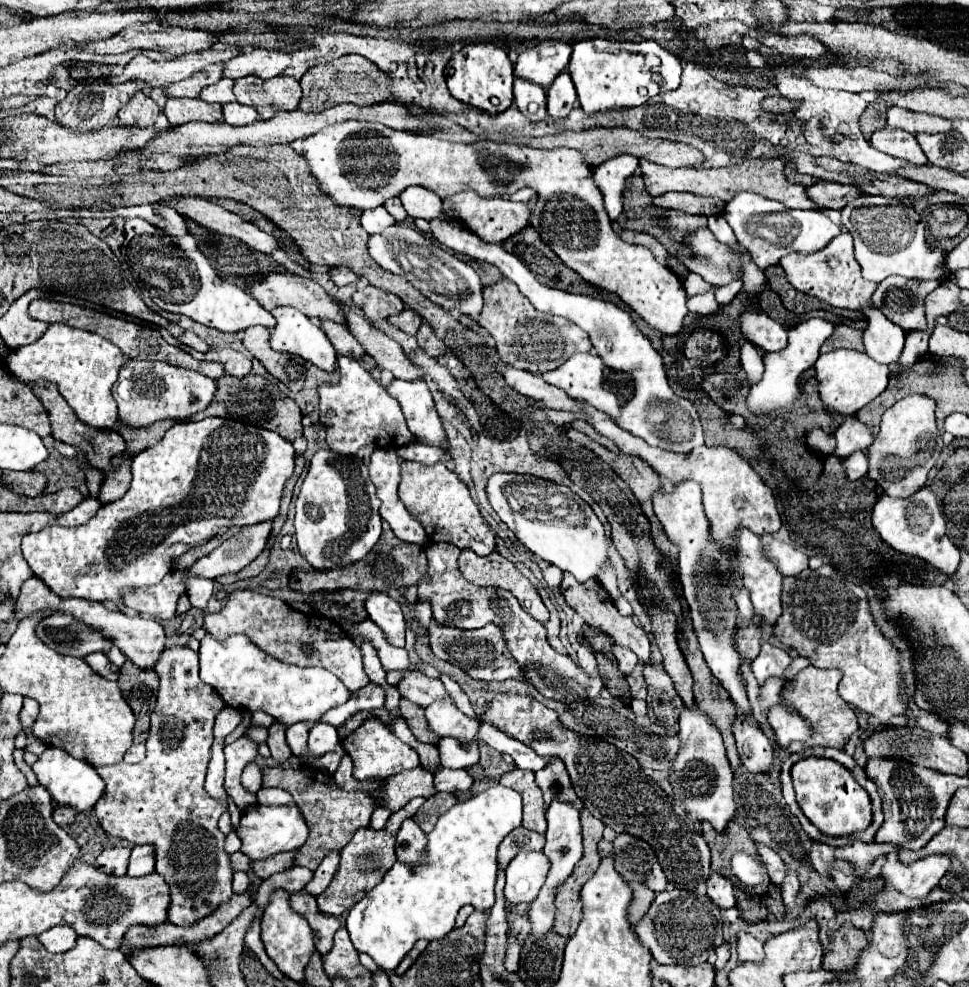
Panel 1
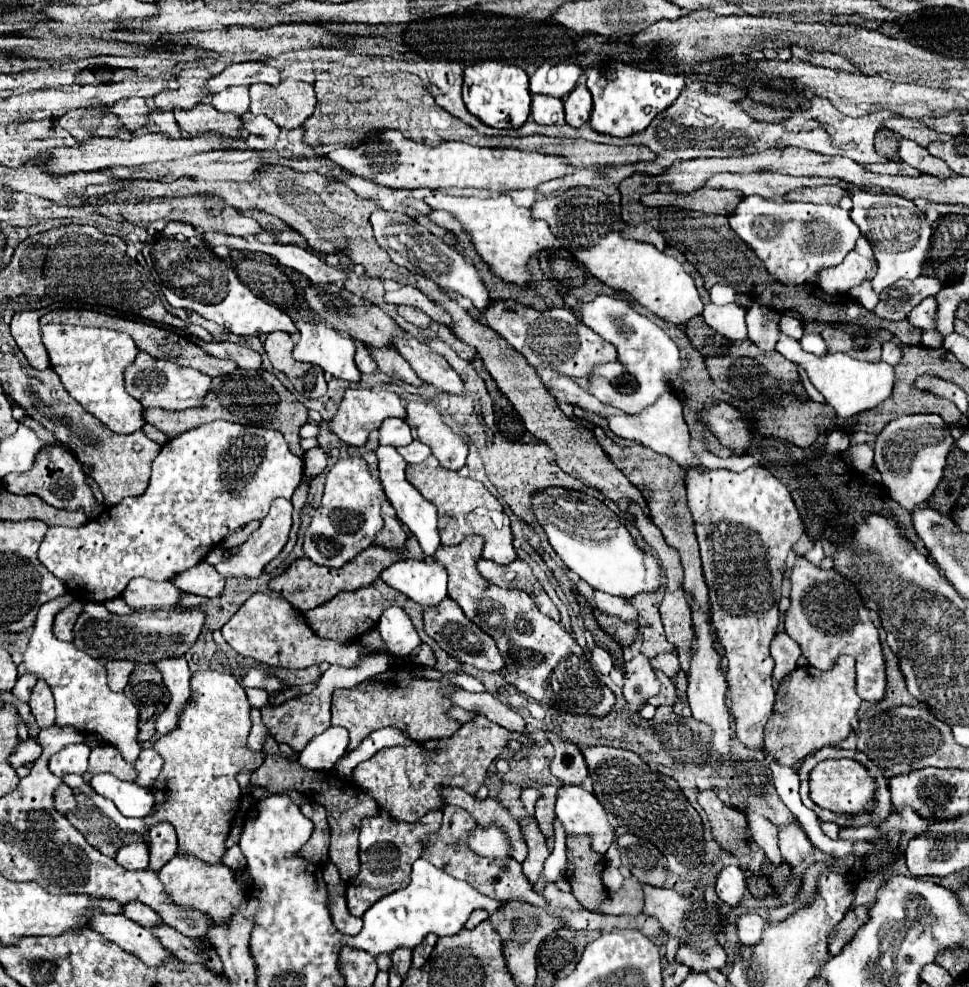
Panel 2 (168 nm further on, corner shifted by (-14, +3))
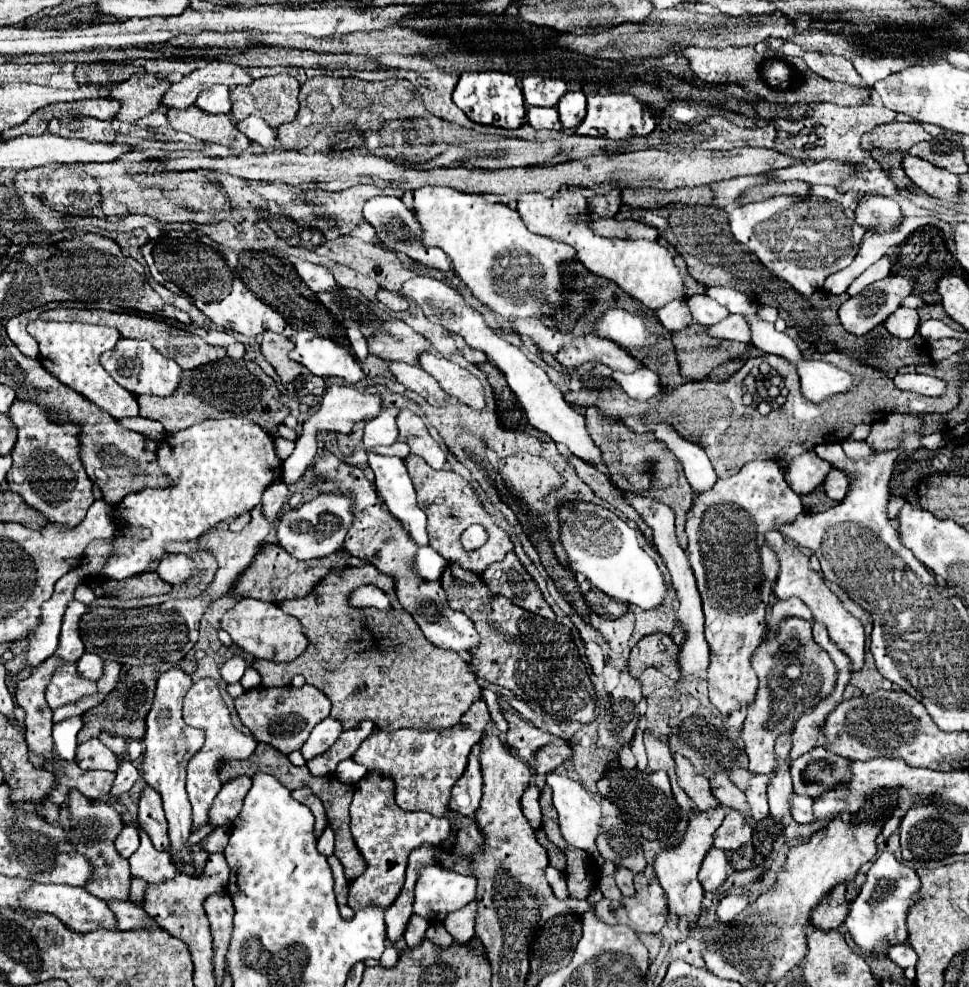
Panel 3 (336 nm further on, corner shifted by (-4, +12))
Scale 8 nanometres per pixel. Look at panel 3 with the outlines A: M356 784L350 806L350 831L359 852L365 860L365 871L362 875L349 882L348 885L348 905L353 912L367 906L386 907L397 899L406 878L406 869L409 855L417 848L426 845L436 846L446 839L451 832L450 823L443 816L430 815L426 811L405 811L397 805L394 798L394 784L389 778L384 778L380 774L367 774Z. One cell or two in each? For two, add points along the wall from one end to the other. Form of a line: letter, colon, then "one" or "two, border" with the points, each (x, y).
A: one

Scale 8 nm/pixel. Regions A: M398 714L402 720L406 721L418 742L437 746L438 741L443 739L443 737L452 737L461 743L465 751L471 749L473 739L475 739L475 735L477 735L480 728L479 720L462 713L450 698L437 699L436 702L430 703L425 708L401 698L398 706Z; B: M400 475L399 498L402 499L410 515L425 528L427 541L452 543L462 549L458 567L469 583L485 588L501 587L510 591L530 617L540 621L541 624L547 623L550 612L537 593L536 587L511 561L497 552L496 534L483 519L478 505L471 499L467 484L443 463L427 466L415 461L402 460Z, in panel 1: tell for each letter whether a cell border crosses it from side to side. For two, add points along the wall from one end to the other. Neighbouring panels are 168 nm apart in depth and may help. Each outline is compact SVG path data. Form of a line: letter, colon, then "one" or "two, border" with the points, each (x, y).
A: two, border (424, 708), (424, 719), (427, 725), (440, 738)
B: two, border (462, 549), (469, 548), (481, 556), (495, 550)

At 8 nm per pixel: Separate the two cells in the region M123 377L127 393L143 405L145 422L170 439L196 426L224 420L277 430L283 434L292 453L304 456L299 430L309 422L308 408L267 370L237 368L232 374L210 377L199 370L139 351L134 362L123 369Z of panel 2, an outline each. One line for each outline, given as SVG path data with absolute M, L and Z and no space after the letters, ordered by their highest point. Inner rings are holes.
M142 351L137 353L131 365L123 369L123 377L125 390L143 405L143 409L159 407L171 411L199 406L207 395L212 380L212 377L199 370L179 366L170 360L158 359Z
M237 368L232 374L212 377L207 395L199 406L180 411L150 407L144 409L143 417L147 424L157 427L170 439L196 426L218 420L270 428L281 432L291 452L302 457L304 451L300 445L302 438L300 438L299 430L309 422L308 408L298 402L295 397L271 372Z

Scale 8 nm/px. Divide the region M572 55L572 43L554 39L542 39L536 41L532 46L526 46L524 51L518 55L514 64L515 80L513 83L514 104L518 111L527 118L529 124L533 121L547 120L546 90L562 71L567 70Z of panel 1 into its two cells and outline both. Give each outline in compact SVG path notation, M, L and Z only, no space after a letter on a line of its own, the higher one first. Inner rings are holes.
M542 39L526 46L514 64L517 77L522 77L547 90L562 71L567 70L572 55L572 43Z
M515 76L512 92L515 106L527 118L529 124L541 119L542 123L547 120L546 90L543 87Z

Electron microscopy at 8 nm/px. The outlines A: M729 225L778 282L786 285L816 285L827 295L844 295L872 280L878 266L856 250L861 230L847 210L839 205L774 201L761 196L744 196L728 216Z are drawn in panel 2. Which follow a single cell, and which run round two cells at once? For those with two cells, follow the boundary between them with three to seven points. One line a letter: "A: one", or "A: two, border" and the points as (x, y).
A: two, border (855, 249), (853, 248), (837, 265), (824, 267), (817, 274), (815, 283)

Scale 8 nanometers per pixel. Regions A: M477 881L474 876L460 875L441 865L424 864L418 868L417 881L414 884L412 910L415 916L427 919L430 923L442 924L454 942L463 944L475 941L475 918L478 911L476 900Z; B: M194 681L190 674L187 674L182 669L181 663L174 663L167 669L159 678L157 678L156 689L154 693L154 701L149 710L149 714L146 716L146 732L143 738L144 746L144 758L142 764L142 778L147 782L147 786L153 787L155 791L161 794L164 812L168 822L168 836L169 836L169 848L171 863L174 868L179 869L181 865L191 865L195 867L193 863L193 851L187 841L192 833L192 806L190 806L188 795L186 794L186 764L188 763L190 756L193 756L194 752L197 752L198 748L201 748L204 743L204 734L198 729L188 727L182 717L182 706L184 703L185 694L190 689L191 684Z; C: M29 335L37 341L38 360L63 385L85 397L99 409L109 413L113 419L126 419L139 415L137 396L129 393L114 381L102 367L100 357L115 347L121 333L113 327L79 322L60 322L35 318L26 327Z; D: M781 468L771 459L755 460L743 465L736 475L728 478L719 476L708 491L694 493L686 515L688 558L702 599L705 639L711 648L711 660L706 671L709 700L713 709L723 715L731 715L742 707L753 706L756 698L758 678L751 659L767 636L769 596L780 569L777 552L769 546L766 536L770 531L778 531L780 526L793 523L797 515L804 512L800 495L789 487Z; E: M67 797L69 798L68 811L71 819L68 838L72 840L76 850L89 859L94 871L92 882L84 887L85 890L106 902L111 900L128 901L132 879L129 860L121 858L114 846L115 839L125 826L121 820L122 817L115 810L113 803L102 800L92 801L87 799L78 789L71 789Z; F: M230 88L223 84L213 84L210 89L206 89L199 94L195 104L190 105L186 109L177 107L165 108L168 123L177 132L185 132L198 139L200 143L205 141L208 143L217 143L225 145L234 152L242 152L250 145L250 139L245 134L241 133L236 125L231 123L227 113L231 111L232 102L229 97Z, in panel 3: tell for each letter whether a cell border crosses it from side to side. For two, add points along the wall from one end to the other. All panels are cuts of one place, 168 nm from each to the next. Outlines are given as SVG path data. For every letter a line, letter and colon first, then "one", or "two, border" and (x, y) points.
A: two, border (475, 900), (471, 900), (461, 908), (451, 912), (442, 923)
B: one
C: one
D: one
E: one
F: two, border (193, 104), (209, 113), (224, 112), (226, 114)

